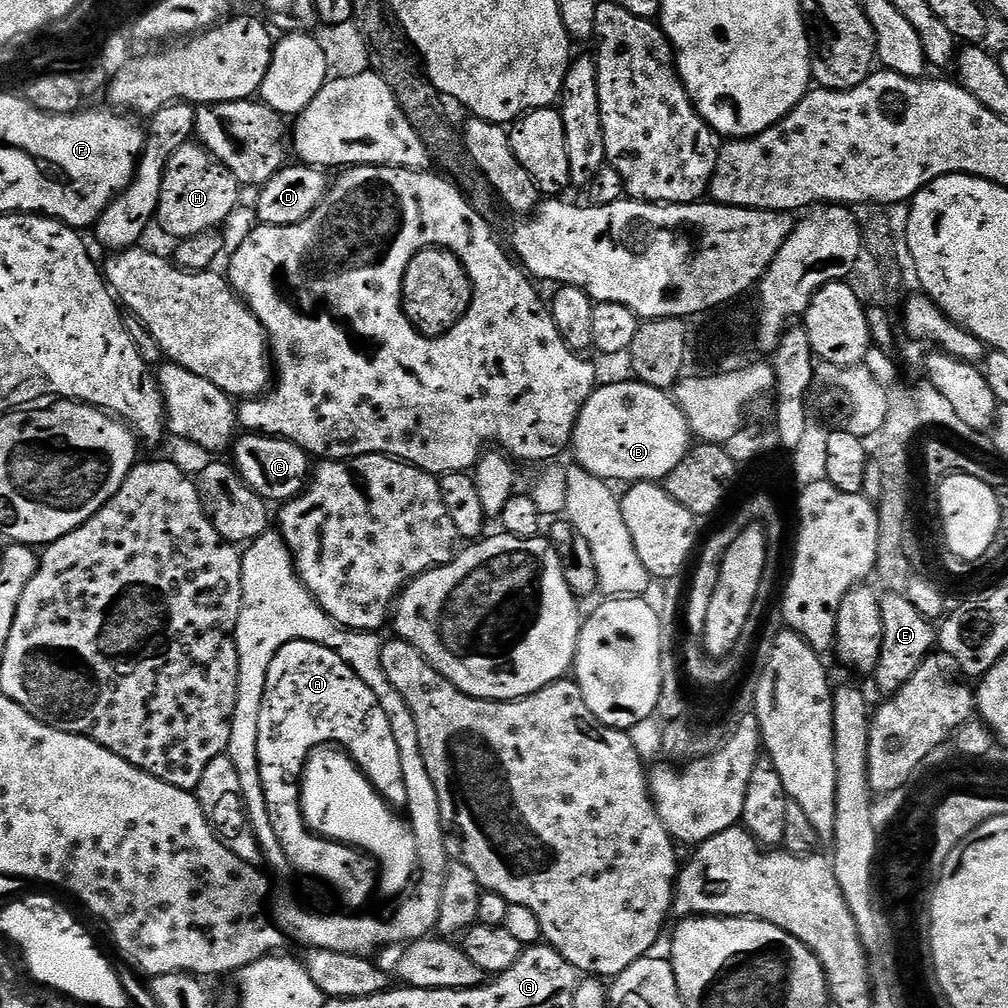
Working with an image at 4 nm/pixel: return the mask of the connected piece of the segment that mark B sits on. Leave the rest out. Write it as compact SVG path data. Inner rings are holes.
M627 379L621 384L601 383L580 408L570 445L576 451L575 463L609 482L663 482L692 448L692 428L665 389Z

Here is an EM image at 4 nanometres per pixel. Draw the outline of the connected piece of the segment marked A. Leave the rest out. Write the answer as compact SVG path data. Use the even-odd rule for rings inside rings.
M299 640L296 644L284 646L284 652L276 656L276 664L272 664L272 676L268 676L268 696L264 696L264 716L260 716L260 729L256 731L256 756L260 759L260 768L264 768L264 788L268 788L268 808L272 808L272 824L276 824L276 832L280 832L280 840L284 840L284 848L288 848L286 856L292 856L300 868L308 868L308 872L316 872L316 876L324 876L324 880L332 880L336 888L344 888L345 897L356 904L364 903L378 882L378 876L368 868L368 860L360 860L353 852L343 848L332 848L332 844L320 844L320 840L312 840L308 832L304 832L304 824L300 824L300 816L296 816L296 772L300 772L300 760L304 760L304 748L308 744L316 744L316 740L344 740L344 744L352 744L352 752L360 756L360 764L372 772L372 780L392 796L392 800L400 800L400 760L396 760L396 744L392 744L393 732L388 732L390 718L384 720L384 712L376 708L376 700L372 700L374 690L368 692L340 659L332 656L334 650L324 652L324 648L312 648L309 640ZM348 864L348 872L356 876L353 880L344 877L344 867Z

